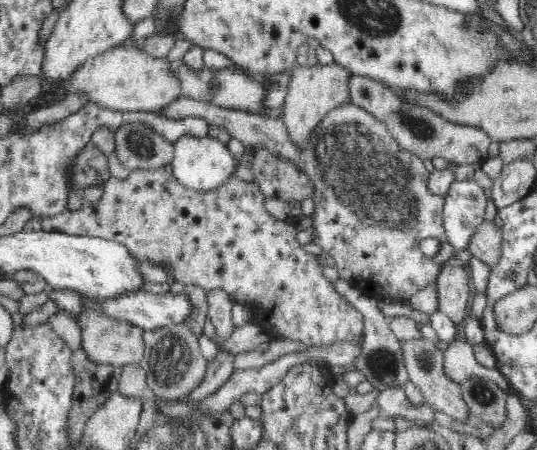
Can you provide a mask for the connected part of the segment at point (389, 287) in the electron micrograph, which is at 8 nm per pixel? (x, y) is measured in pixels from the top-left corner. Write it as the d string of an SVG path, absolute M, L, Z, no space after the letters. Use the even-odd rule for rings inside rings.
M185 96L180 99L174 99L174 101L170 102L163 110L160 110L158 115L162 117L169 117L170 119L184 119L184 117L199 117L200 119L204 119L209 124L221 125L229 131L229 135L233 138L241 141L245 147L255 148L256 146L264 146L264 148L268 148L274 156L278 156L278 158L284 158L284 160L290 160L296 168L301 171L306 172L310 180L312 180L312 184L314 184L314 191L312 191L312 200L315 204L315 212L310 216L312 219L312 224L314 231L316 232L316 237L314 243L320 245L322 247L323 252L327 255L327 257L333 258L333 265L337 267L338 277L349 281L353 285L357 285L360 287L365 294L369 296L381 297L384 294L391 296L392 298L406 301L411 298L417 291L424 289L426 285L432 283L437 279L438 273L444 265L453 255L456 250L454 246L448 241L447 236L445 235L445 230L443 229L443 203L445 200L444 195L432 195L427 186L427 181L429 175L431 174L426 170L424 164L422 163L422 159L418 156L414 155L410 151L406 151L404 148L399 146L399 143L394 139L394 136L388 131L387 127L380 121L376 116L368 113L368 111L364 110L364 108L352 104L352 103L344 103L340 104L338 107L331 109L322 119L322 121L314 127L314 131L312 131L312 135L310 135L310 139L306 141L306 147L296 147L289 138L287 127L283 122L283 118L268 115L266 113L252 113L250 111L242 111L235 109L228 109L225 107L220 107L214 104L210 104L208 102L198 102ZM422 239L438 239L440 241L440 250L434 256L426 256L422 251L420 251L420 243L422 243Z

